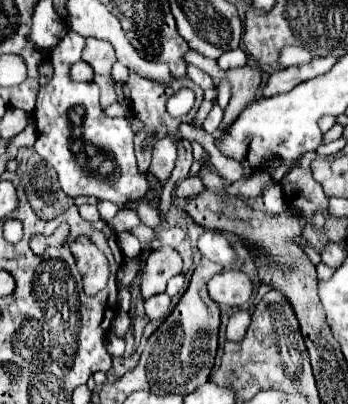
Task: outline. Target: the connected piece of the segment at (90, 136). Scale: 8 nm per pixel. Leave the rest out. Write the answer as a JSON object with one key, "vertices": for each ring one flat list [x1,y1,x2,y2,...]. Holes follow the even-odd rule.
{"vertices":[[67,32,67,36,53,50,51,64,55,74,39,90,35,104,35,124,37,124,37,154,47,160,59,174,59,184,69,196,95,196,99,200,109,200,115,204,141,200,149,188,147,176,137,172,137,160,133,154,133,130,125,118,109,118,99,106,99,90,95,82,73,82,69,78,69,68,81,58,81,36],[95,146,97,156,87,156,85,148],[105,162,113,162,111,174,101,174]]}

